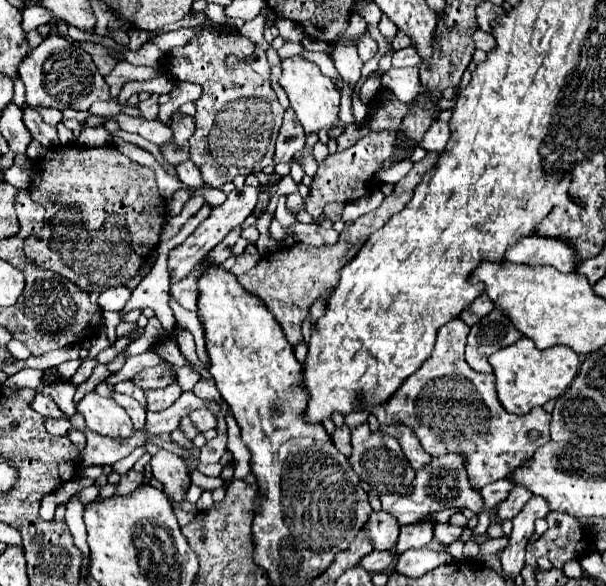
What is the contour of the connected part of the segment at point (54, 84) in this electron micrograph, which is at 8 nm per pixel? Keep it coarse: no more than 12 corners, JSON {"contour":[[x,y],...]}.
{"contour":[[50,34],[18,66],[28,106],[110,100],[92,56]]}

